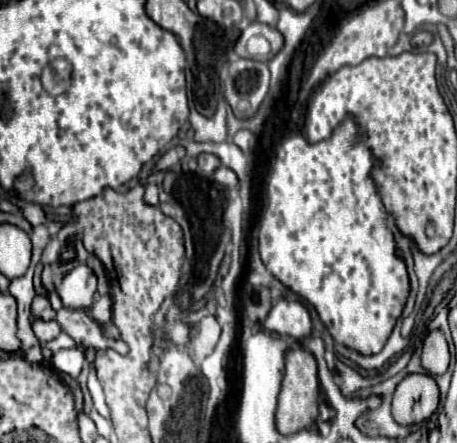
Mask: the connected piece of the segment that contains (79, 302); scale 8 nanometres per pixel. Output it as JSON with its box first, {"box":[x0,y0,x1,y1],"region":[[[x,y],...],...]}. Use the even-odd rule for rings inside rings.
{"box":[55,263,97,309],"region":[[[79,263],[63,275],[55,293],[67,309],[89,309],[97,293],[97,277],[87,263]]]}

